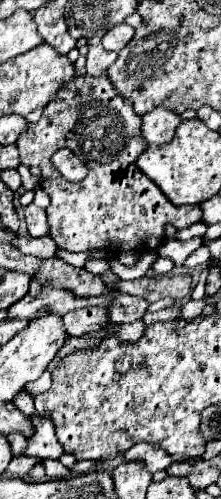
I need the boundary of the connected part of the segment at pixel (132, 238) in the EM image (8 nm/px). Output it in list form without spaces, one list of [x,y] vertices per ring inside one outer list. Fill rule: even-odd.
[[[76,76],[70,82],[62,84],[56,96],[46,104],[42,118],[36,124],[28,124],[28,128],[18,136],[16,146],[19,150],[20,163],[28,167],[42,168],[40,186],[50,196],[48,224],[52,240],[70,252],[86,252],[86,250],[112,250],[112,252],[136,252],[144,254],[148,250],[156,250],[164,240],[164,226],[172,224],[174,228],[188,228],[202,218],[198,204],[192,206],[174,206],[160,192],[160,188],[140,172],[136,166],[136,158],[148,148],[142,132],[142,118],[134,112],[132,102],[122,98],[120,92],[112,86],[108,76]],[[58,148],[76,148],[76,156],[90,168],[88,176],[76,184],[68,184],[62,180],[62,174],[50,162],[52,154]]]

